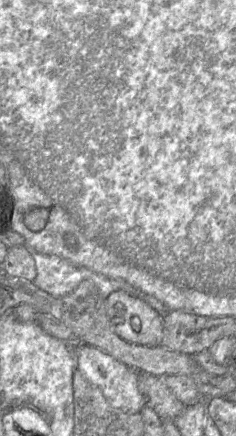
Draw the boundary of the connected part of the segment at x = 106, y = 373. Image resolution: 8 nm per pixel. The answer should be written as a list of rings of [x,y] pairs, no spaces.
[[[88,344],[77,345],[74,352],[77,369],[90,383],[100,389],[111,406],[129,414],[139,413],[145,406],[145,398],[138,388],[138,371]]]

